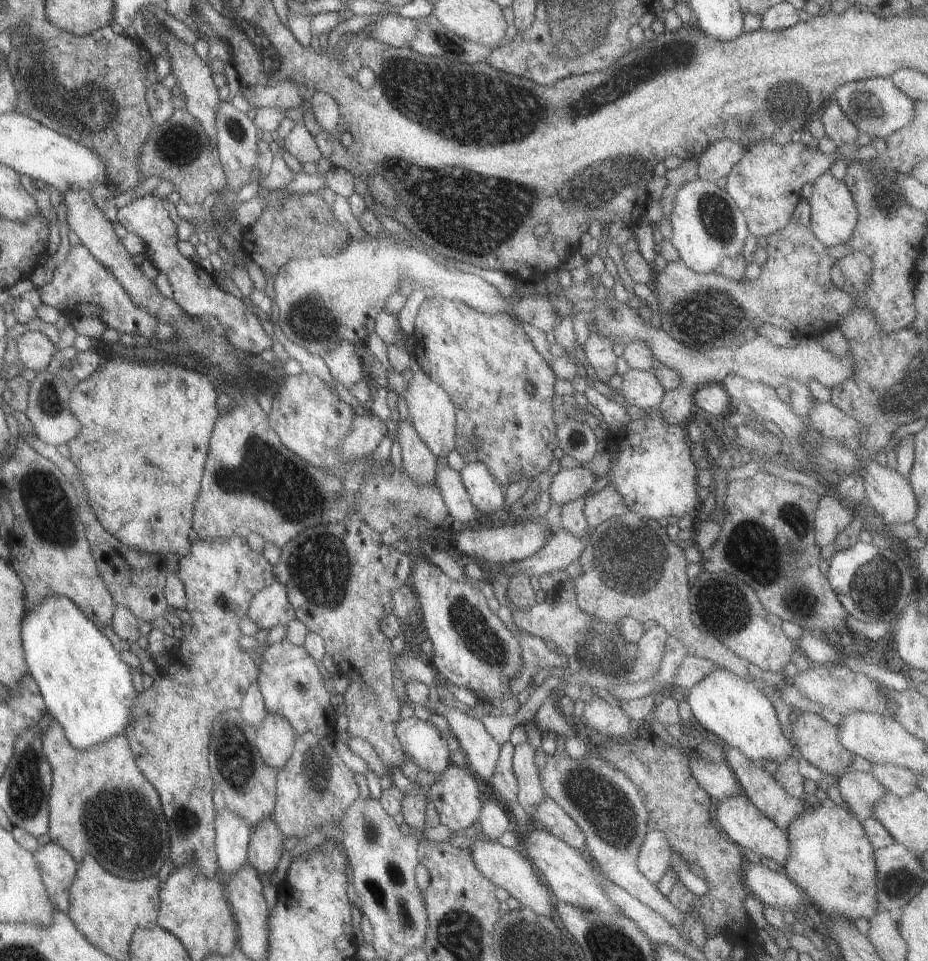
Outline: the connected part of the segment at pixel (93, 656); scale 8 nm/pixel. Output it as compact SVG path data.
M45 594L29 610L23 610L19 642L25 672L37 686L45 710L59 722L73 748L85 750L103 738L125 732L125 726L129 726L129 708L137 696L129 668L119 660L119 654L95 622L67 596Z

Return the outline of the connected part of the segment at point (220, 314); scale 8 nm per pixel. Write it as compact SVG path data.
M145 194L145 196L135 196L129 204L117 210L115 214L117 224L125 228L127 234L137 236L143 242L143 256L157 274L163 274L173 290L173 302L187 314L187 316L199 316L199 314L213 314L217 322L227 322L229 332L243 332L243 344L253 344L253 356L259 356L267 350L271 350L277 342L269 338L263 328L259 326L259 320L243 306L241 300L233 298L231 294L223 292L215 280L211 270L205 264L197 264L193 260L183 258L177 252L177 226L169 220L169 214L165 206L161 204L157 194Z

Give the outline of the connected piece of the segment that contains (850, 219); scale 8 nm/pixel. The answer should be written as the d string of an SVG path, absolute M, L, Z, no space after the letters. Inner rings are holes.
M823 172L811 182L811 196L807 198L807 204L811 208L811 232L819 244L831 248L845 242L845 238L849 238L853 224L857 222L857 214L851 194L843 182L837 182L829 172Z

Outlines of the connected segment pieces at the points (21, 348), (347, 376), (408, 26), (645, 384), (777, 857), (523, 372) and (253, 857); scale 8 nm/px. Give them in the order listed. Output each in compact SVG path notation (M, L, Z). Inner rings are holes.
M29 330L17 338L17 362L31 372L43 372L49 368L55 354L55 344L41 332Z
M337 342L337 346L331 352L323 354L323 362L325 362L325 368L329 370L329 376L343 390L349 390L353 384L367 378L351 344Z
M387 14L371 26L371 38L391 48L409 48L409 42L417 36L417 20Z
M627 370L619 388L625 404L639 410L655 410L665 394L661 384L655 378L655 370Z
M743 794L735 796L735 798L725 798L721 802L717 802L713 806L713 822L719 826L719 830L735 844L739 846L743 852L749 850L753 852L755 856L761 856L761 858L767 858L767 860L773 860L779 870L783 868L785 864L785 858L789 854L789 840L787 840L787 832L781 832L773 822L765 820L747 800Z
M433 296L421 302L411 338L411 356L417 360L417 366L455 406L455 452L465 464L483 464L487 474L501 488L523 478L535 478L551 466L553 450L559 446L555 438L557 426L553 422L553 388L557 378L555 372L549 370L547 362L533 350L531 340L513 316L507 312L479 312L463 302ZM473 438L479 440L475 448L469 444Z
M271 820L259 822L251 830L247 846L247 866L251 866L261 880L273 880L277 864L283 856L283 836L277 832Z

